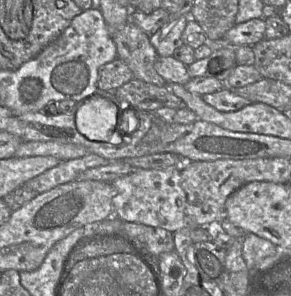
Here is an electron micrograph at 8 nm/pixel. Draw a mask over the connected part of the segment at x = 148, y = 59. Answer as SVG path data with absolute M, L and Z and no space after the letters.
M129 21L121 29L113 31L112 38L117 47L117 57L128 65L134 78L156 86L166 85L155 70L159 56L143 30Z

